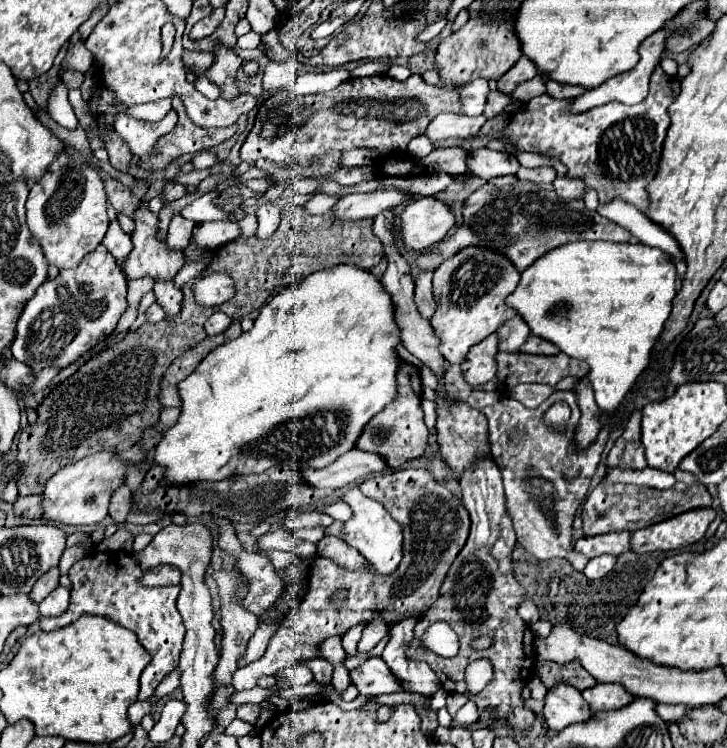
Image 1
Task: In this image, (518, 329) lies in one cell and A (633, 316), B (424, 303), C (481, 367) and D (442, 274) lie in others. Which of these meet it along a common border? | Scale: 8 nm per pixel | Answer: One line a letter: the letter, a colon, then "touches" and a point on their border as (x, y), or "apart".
A: touches (525, 322)
B: apart
C: touches (498, 340)
D: touches (505, 321)

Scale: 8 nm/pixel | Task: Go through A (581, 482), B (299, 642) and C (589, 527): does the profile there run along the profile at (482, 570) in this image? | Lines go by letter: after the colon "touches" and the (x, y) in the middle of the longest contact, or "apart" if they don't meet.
A: touches (504, 499)
B: touches (455, 557)
C: apart

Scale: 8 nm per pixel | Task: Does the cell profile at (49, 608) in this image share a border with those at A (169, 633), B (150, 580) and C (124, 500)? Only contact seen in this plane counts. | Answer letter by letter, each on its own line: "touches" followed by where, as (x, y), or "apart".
A: touches (64, 610)
B: apart
C: apart

